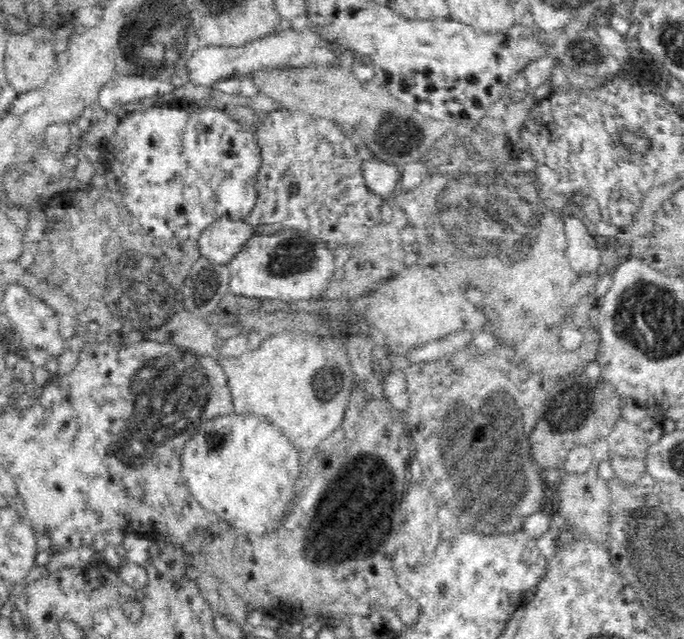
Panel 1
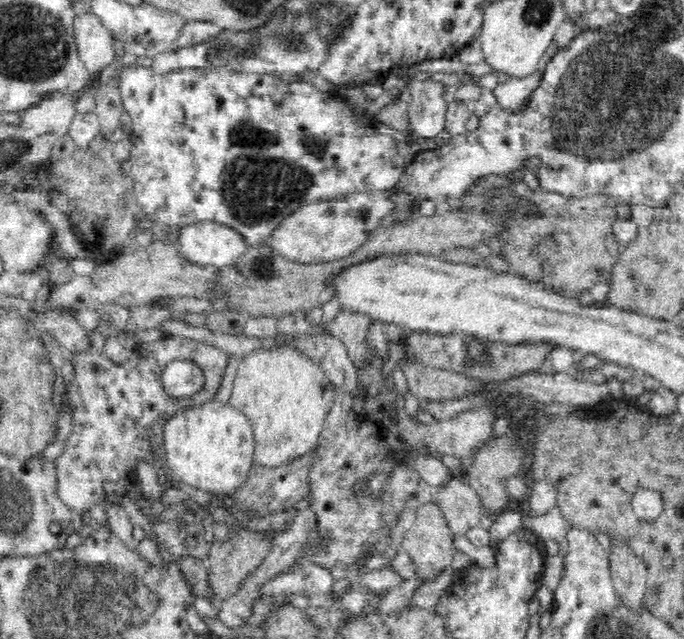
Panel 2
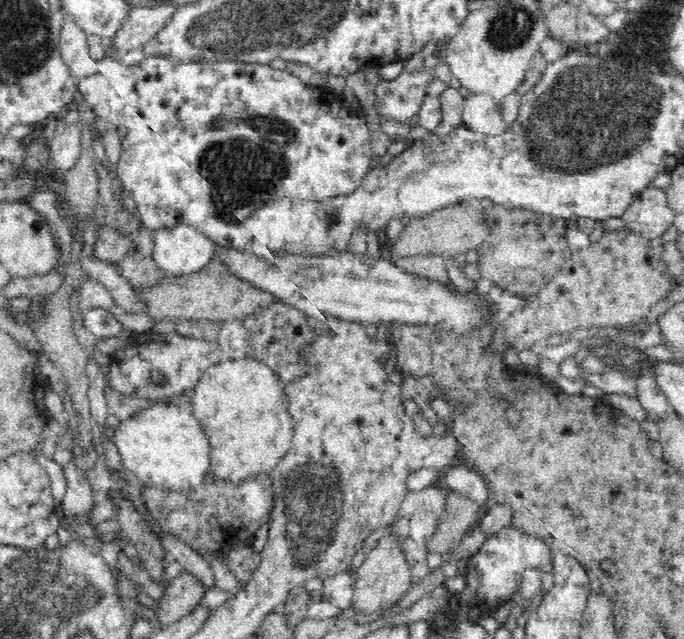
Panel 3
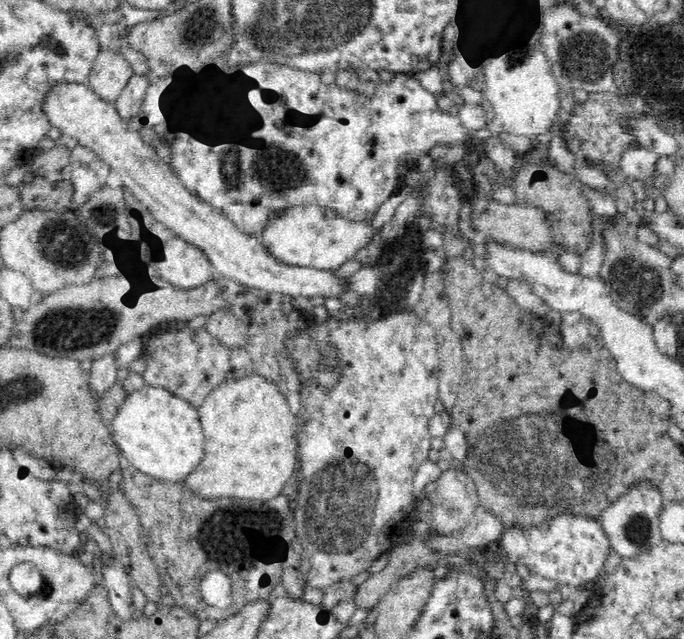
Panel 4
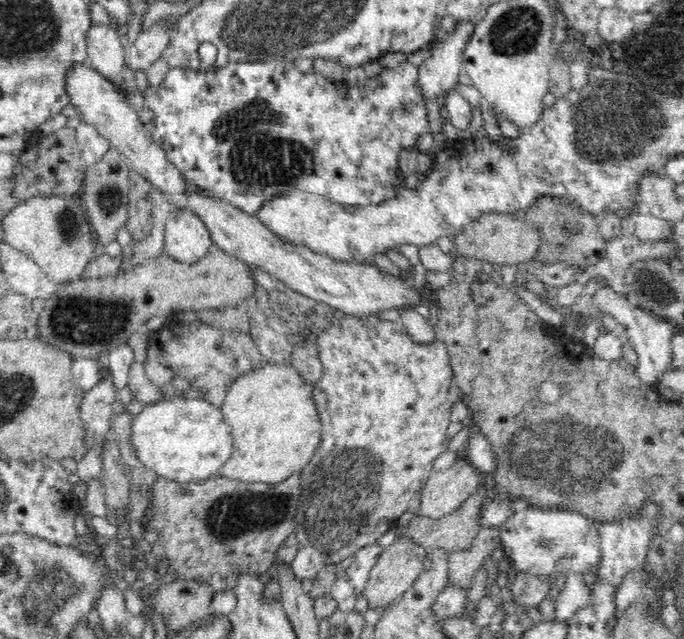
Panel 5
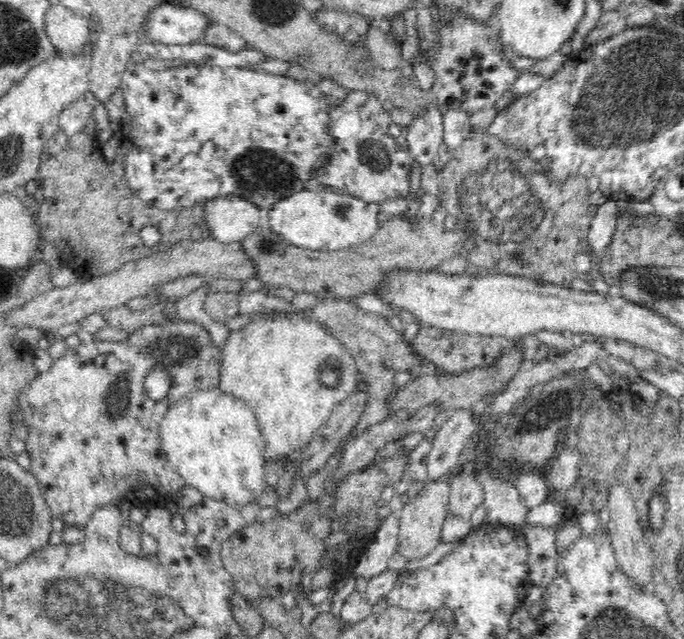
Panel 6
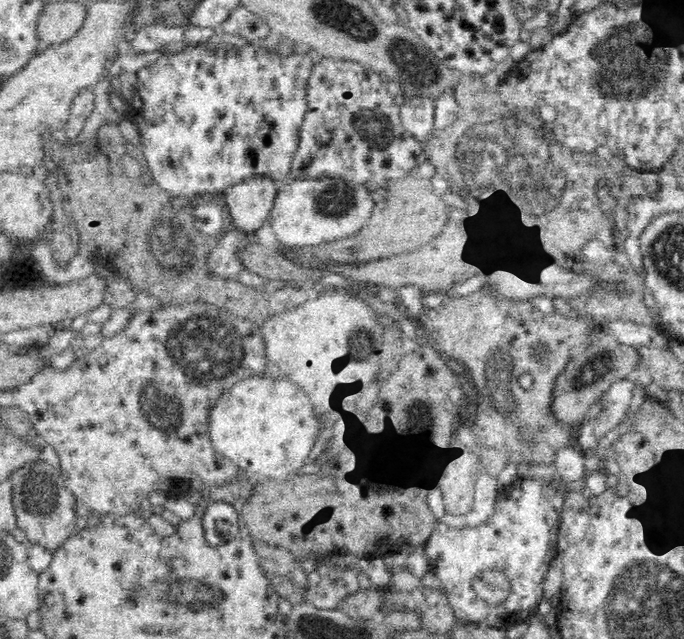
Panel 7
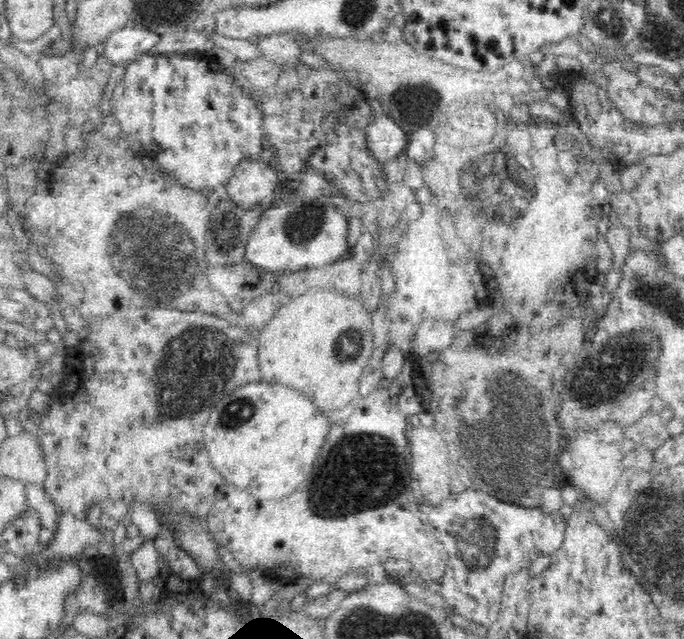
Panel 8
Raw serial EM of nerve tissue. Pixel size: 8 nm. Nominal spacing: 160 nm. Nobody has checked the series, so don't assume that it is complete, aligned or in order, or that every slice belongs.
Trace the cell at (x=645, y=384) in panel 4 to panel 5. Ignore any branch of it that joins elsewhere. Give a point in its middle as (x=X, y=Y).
(x=651, y=337)

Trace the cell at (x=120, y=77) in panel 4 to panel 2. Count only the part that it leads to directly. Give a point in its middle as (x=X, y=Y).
(x=98, y=50)

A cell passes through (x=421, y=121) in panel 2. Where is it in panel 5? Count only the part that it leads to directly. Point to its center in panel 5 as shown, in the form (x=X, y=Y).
(x=446, y=63)

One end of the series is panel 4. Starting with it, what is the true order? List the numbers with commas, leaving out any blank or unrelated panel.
4, 5, 3, 2, 6, 7, 1, 8

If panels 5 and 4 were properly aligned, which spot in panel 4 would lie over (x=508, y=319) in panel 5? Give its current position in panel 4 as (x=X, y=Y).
(x=491, y=312)

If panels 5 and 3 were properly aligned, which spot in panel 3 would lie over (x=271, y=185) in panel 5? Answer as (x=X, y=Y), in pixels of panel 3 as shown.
(x=253, y=194)

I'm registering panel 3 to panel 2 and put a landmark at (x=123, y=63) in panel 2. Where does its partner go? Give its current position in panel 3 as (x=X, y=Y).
(x=90, y=47)

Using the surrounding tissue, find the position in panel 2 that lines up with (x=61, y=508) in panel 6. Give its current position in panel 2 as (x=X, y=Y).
(x=66, y=504)

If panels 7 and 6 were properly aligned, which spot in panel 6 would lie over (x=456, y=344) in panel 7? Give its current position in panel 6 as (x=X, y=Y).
(x=444, y=370)

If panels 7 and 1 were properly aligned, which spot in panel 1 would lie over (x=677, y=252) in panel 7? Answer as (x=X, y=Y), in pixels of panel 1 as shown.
(x=646, y=313)

